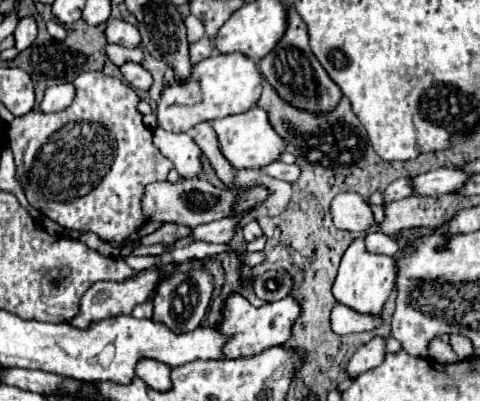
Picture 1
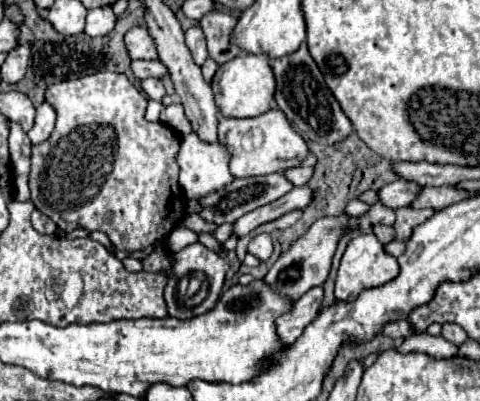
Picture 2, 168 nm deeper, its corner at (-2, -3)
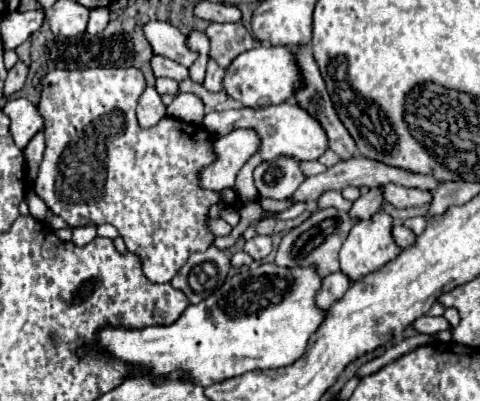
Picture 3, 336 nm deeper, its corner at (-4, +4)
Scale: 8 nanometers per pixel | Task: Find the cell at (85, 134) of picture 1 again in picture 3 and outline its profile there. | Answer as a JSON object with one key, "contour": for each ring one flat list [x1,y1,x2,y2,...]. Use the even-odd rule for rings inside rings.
{"contour":[[86,68,86,70,52,70,46,74,44,78,44,90,42,90,42,98,38,104,38,112,44,118,44,138,46,138,46,152,44,152,44,160,40,164,40,172,34,184,36,194,46,202,46,206,60,216,68,226,72,228,80,228,80,226,100,226,100,224,112,224,118,234,122,236,126,248,134,254,138,254,142,258,142,268,144,274,148,276,150,282,156,284,166,284,172,280,172,276,176,276,176,272,186,264,188,256,192,252,204,250,214,242,214,234,208,226,208,210,210,206,224,202,228,206,238,202,238,194,234,188,226,188,224,192,208,192,206,188,200,188,200,172,216,162,216,152,214,152,214,136,208,136,208,132,204,132,202,126,196,124,186,124,182,120,176,118,162,118,156,126,152,128,140,128,138,120,136,120,136,104,140,94,146,88,146,80,144,74,138,68]]}

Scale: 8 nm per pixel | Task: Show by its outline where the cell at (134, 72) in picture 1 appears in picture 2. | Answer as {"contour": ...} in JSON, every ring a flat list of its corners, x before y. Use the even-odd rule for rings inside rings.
{"contour":[[144,79,140,85,142,85,144,93,146,93,150,99,156,99,156,101,160,101,160,99,164,97,164,93,166,93,160,79]]}

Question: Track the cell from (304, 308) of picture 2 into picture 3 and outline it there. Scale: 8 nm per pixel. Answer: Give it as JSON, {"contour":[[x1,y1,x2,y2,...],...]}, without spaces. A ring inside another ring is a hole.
{"contour":[[334,272,324,278,322,290,316,294,316,304,320,308,330,308,336,300,340,300,346,290,352,286,352,280,344,272]]}

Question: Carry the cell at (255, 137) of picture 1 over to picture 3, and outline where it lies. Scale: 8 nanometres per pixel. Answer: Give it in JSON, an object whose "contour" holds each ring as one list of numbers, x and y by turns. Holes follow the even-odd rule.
{"contour":[[284,102,278,106,268,106,268,108,238,108,238,110,222,110,222,112,210,112,204,116,202,126,212,134,212,136,224,136,236,128,254,128,262,140,260,150,244,164,236,178,234,190,240,196,240,202,256,200,256,192,252,186,252,172,254,168,264,162,264,160,274,160,278,156,290,156,296,160,318,160,326,150,328,150,328,136,324,128,320,128,320,122,304,112,296,102]]}

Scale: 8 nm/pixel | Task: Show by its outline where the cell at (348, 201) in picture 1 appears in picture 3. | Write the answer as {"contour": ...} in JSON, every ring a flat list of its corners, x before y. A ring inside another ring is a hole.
{"contour":[[396,224,396,226,394,226,394,240,396,240,396,244,398,244,400,248,408,248,408,246,414,244,416,234,414,234,410,228,406,228,406,226,402,226,402,224]]}

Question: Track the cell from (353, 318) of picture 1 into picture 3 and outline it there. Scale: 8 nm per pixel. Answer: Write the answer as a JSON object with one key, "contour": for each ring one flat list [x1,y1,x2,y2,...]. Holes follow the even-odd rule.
{"contour":[[420,316,418,320,414,320,412,324,420,334,436,334,436,332,442,332,442,330,452,330,448,320,444,316]]}

